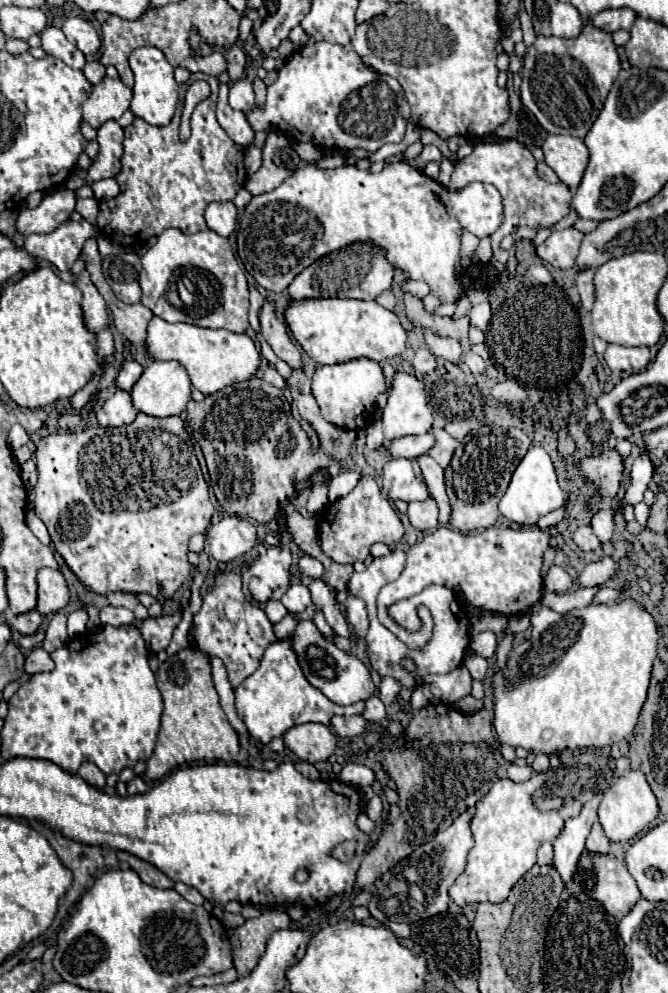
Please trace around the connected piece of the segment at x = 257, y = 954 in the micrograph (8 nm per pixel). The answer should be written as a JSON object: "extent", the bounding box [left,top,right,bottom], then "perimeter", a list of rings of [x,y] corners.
{"extent":[235,911,293,977],"perimeter":[[[269,911],[257,919],[247,919],[241,927],[237,927],[239,945],[235,945],[235,969],[241,977],[249,975],[265,953],[265,945],[269,937],[279,929],[289,929],[293,919],[285,911]]]}

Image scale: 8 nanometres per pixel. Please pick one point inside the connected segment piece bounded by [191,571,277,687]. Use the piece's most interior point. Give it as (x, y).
(228, 626)

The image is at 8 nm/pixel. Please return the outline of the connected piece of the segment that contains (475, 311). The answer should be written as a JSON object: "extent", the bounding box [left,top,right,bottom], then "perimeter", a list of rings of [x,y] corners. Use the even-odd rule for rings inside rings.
{"extent":[469,305,491,333],"perimeter":[[[475,305],[469,313],[469,323],[473,327],[479,327],[484,333],[489,330],[489,322],[491,320],[491,307],[489,305]]]}

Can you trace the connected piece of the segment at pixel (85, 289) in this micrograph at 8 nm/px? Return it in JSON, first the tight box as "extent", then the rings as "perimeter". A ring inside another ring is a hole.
{"extent":[75,271,109,333],"perimeter":[[[81,271],[75,285],[81,289],[83,293],[83,315],[85,315],[85,323],[93,333],[99,333],[103,327],[109,325],[109,313],[107,313],[107,305],[105,299],[99,295],[97,287],[91,283],[89,271]]]}

